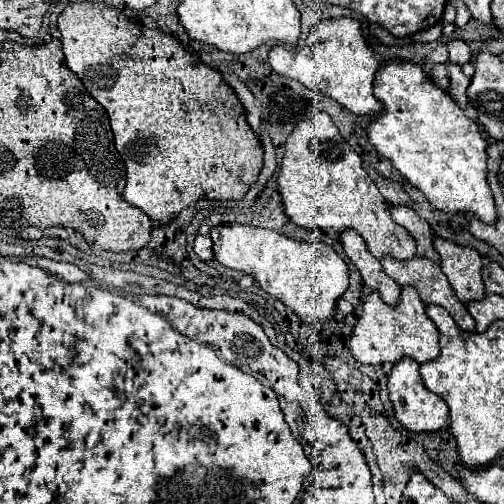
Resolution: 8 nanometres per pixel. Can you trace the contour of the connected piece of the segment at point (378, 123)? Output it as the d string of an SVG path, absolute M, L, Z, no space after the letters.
M387 60L375 74L375 98L383 102L383 114L373 116L367 134L369 142L377 152L391 160L391 164L417 186L427 200L445 212L471 212L483 222L495 222L497 212L493 204L493 194L487 184L487 140L483 138L479 126L465 116L465 112L453 102L453 98L439 88L415 62Z

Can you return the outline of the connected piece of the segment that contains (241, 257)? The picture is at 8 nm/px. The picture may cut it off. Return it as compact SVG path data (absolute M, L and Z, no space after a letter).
M223 224L211 230L211 238L215 242L215 260L223 266L229 266L233 270L239 270L243 274L253 276L259 286L273 298L281 300L285 306L289 306L293 312L297 312L299 318L303 318L309 324L323 324L333 316L335 302L341 298L341 294L349 286L347 276L347 264L343 258L335 254L335 250L329 244L309 244L309 242L297 242L291 240L279 232L257 228L257 226L245 226L245 224Z

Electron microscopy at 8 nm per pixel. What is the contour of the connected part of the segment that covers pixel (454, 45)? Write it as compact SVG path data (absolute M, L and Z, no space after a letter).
M449 40L445 46L449 50L449 62L459 64L459 66L465 66L465 64L471 62L471 50L469 50L469 46L465 42Z

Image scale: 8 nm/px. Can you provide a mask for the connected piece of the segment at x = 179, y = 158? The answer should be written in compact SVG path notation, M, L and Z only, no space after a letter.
M75 2L69 4L57 18L57 28L61 32L61 44L63 44L63 54L65 54L65 62L67 66L81 78L81 82L85 84L87 92L107 110L109 114L109 122L111 122L111 130L115 136L115 146L117 152L121 154L125 168L127 168L127 186L123 190L123 198L141 208L151 220L157 220L161 224L173 220L183 208L187 208L189 204L201 200L201 198L209 198L209 200L239 200L243 198L243 194L247 192L247 188L257 180L261 166L263 166L263 146L259 142L259 138L255 136L255 132L251 130L251 126L245 120L245 108L239 102L237 94L233 92L233 88L223 80L223 76L213 70L211 66L199 66L199 60L195 60L195 54L185 50L179 40L173 34L165 34L157 28L147 28L139 22L133 22L131 18L127 18L123 12L119 12L117 8L103 4L103 2Z

